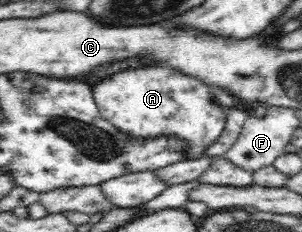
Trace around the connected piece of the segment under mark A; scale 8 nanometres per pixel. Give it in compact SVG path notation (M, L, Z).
M163 66L126 70L111 75L111 79L104 78L89 85L101 115L111 125L133 137L176 135L191 143L189 160L202 158L202 152L222 134L226 125L223 107L237 105L237 99L227 90L207 86L195 77Z

